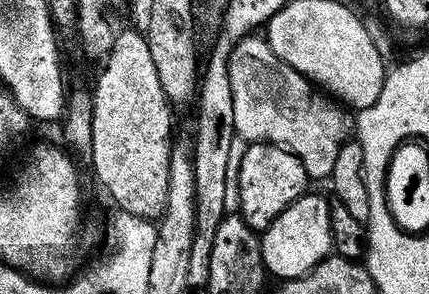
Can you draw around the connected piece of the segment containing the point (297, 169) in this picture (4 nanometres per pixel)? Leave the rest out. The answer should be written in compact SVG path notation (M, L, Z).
M256 142L247 145L240 160L238 180L239 208L237 213L256 232L266 230L284 212L308 190L308 179L304 164L292 152L272 145L271 142Z

